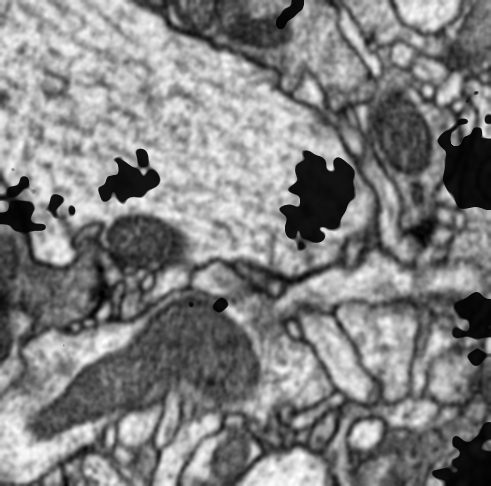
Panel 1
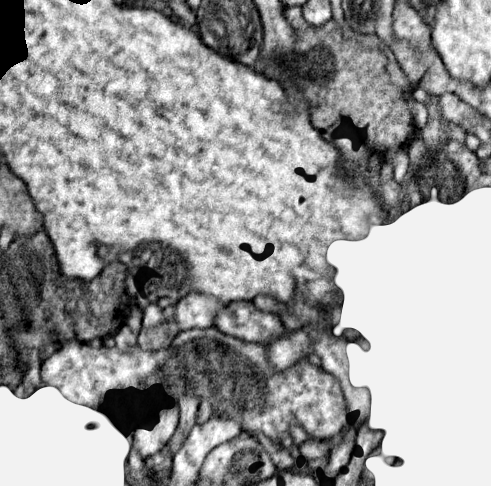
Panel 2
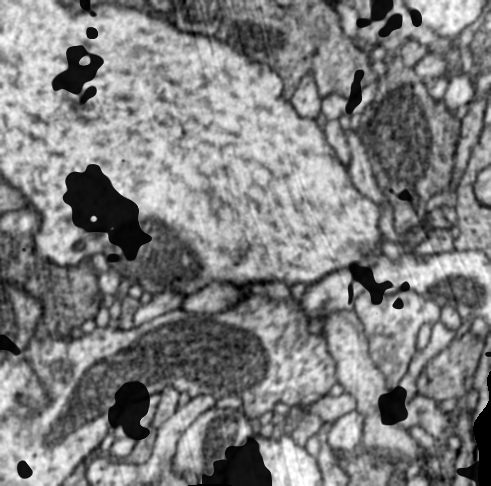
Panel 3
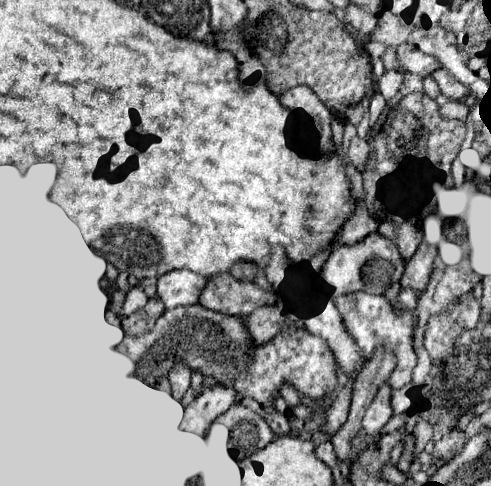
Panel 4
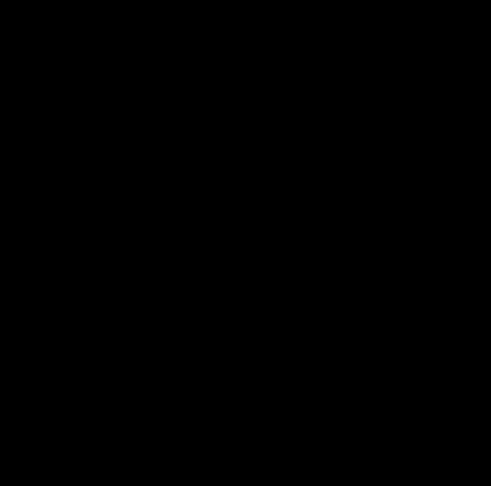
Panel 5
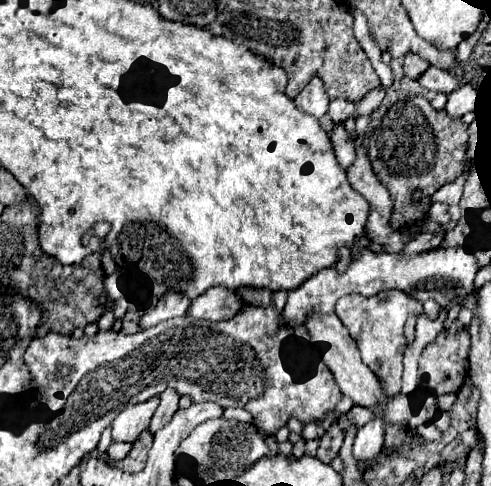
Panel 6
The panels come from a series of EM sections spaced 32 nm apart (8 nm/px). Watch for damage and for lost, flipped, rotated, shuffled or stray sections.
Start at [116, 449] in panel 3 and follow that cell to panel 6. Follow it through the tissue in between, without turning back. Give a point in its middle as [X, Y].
[118, 451]

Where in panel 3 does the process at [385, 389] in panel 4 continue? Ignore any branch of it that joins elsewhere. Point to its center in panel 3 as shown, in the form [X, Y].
[346, 434]

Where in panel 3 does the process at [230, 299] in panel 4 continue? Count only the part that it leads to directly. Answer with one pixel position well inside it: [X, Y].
[218, 298]

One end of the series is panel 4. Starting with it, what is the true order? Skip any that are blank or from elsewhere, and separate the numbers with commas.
4, 2, 1, 6, 3

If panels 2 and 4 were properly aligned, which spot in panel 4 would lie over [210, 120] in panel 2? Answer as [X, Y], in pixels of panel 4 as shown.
[167, 98]

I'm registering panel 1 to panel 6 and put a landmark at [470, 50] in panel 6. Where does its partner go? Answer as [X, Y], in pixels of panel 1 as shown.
[455, 34]

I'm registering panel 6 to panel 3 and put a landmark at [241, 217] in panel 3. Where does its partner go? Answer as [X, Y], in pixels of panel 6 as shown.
[236, 222]

